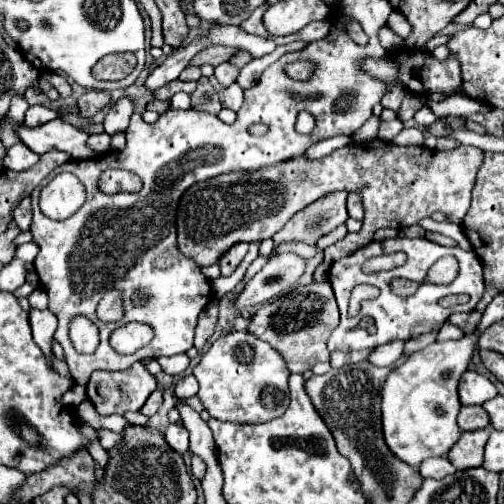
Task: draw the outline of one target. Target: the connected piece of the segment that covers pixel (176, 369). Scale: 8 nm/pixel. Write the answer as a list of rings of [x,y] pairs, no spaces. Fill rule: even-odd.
[[[176,354],[176,356],[166,356],[166,358],[160,358],[158,364],[162,366],[162,370],[166,374],[172,374],[172,376],[180,376],[188,370],[190,366],[190,358],[186,354]]]

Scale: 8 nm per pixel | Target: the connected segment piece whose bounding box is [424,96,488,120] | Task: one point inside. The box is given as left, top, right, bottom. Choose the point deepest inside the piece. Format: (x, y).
(455, 105)

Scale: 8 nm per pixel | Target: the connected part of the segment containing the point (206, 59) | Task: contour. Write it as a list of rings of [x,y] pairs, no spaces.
[[[214,48],[214,50],[204,50],[202,54],[198,54],[198,58],[194,58],[194,62],[190,64],[196,64],[196,66],[202,66],[202,64],[212,64],[212,66],[218,66],[222,64],[224,60],[228,60],[236,50],[226,50],[226,48]]]

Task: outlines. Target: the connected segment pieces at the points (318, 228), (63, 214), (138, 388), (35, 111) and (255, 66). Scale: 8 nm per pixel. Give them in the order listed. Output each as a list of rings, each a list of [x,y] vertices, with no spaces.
[[[348,192],[328,194],[322,200],[316,200],[304,210],[300,210],[298,214],[294,214],[294,218],[290,218],[290,222],[286,222],[286,226],[278,234],[274,234],[272,256],[276,256],[278,244],[284,244],[284,242],[316,244],[322,236],[332,232],[338,224],[346,222],[348,218],[346,196]]]
[[[68,172],[58,174],[39,197],[42,212],[53,220],[66,220],[74,210],[78,210],[86,200],[82,182]]]
[[[142,362],[120,372],[96,370],[86,386],[90,402],[102,416],[138,412],[154,388],[156,378]]]
[[[30,106],[28,112],[26,112],[26,118],[24,122],[30,124],[30,126],[40,126],[40,124],[46,124],[50,120],[58,118],[58,114],[46,106]]]
[[[292,42],[292,44],[286,44],[286,46],[278,46],[272,54],[268,54],[268,56],[262,56],[262,58],[258,58],[258,60],[252,60],[248,66],[244,66],[242,70],[240,70],[240,74],[238,74],[238,84],[242,86],[242,88],[250,88],[250,86],[254,86],[256,82],[258,82],[258,78],[260,78],[260,74],[262,74],[262,70],[264,68],[268,68],[272,62],[276,62],[280,56],[284,56],[284,54],[288,54],[288,52],[296,52],[296,50],[302,50],[306,46],[306,42]]]

